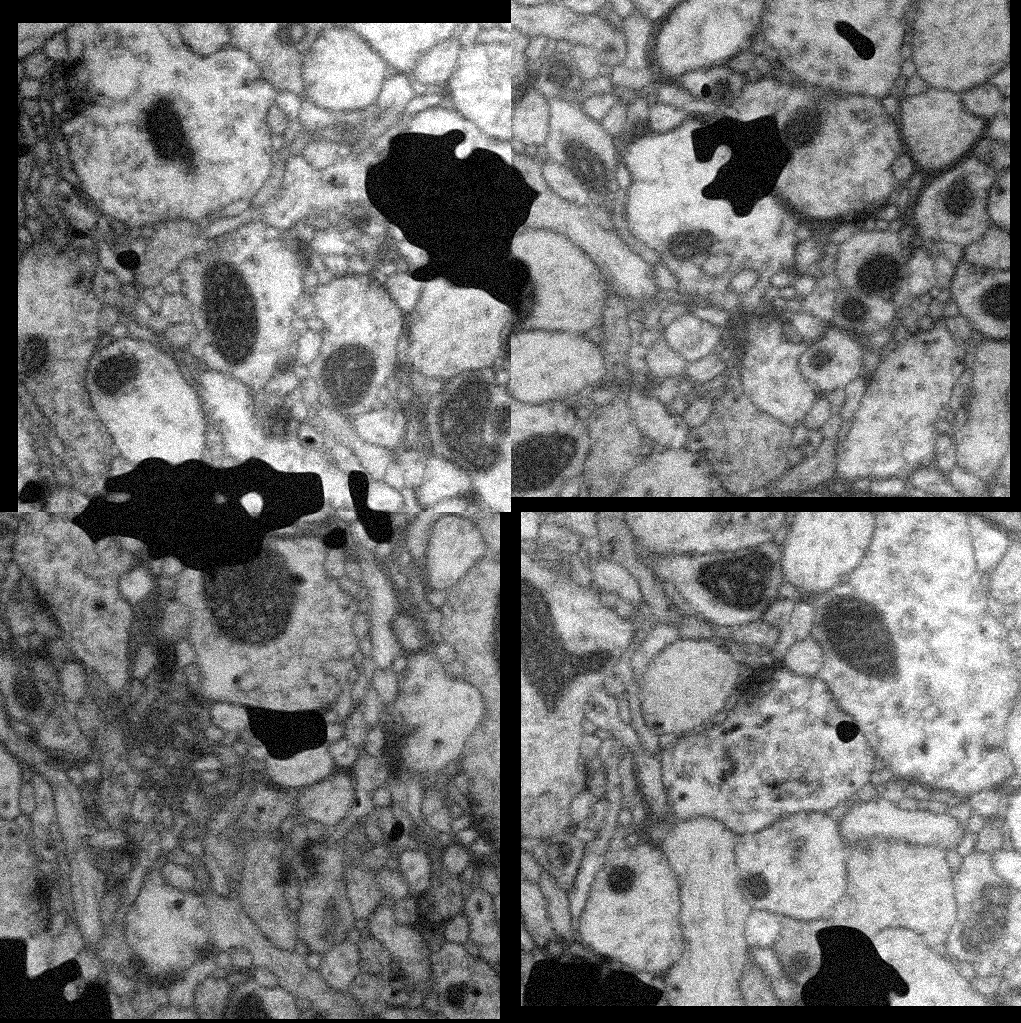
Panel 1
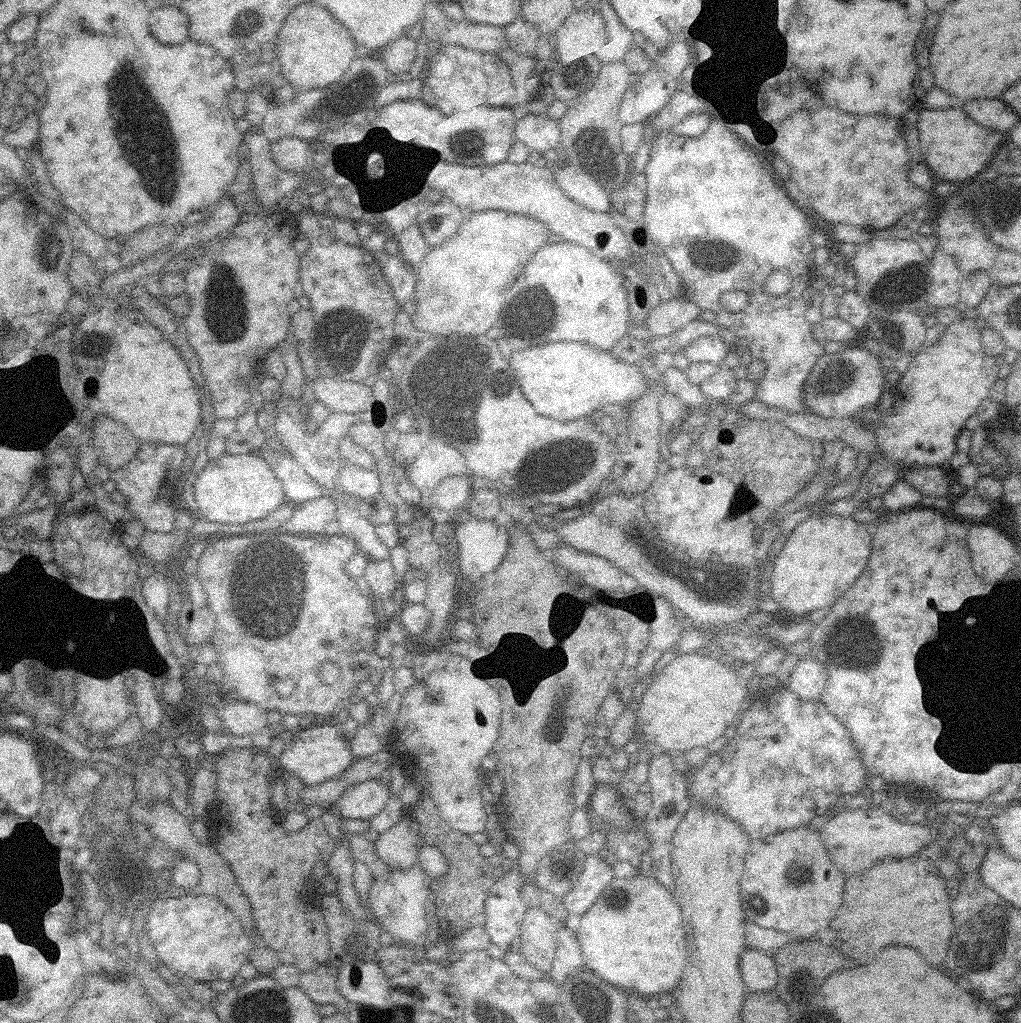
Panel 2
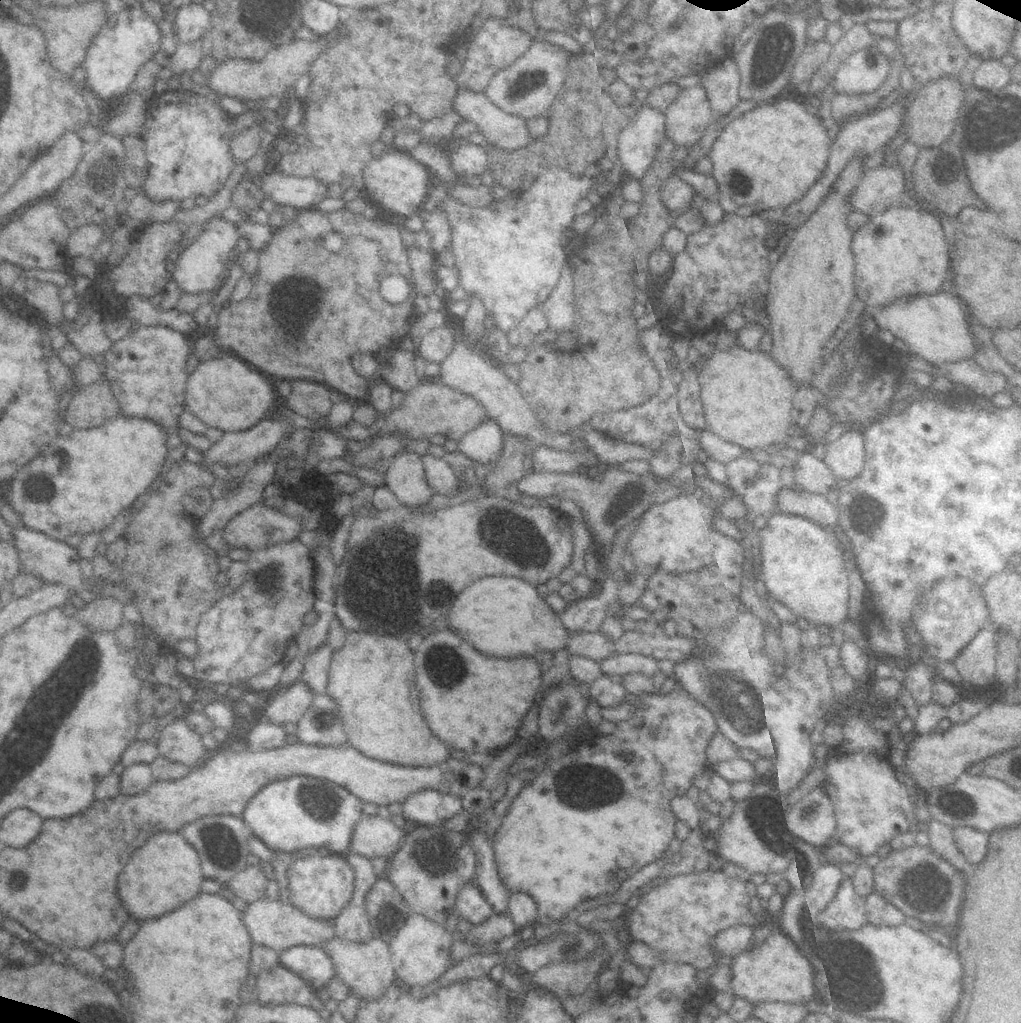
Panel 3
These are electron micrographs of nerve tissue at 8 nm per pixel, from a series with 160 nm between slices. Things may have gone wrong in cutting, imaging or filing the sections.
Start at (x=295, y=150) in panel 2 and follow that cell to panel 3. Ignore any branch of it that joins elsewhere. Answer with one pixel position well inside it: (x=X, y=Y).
(x=179, y=744)

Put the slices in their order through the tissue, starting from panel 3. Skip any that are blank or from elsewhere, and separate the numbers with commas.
3, 2, 1

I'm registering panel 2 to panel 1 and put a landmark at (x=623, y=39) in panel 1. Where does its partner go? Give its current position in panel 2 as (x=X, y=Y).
(x=649, y=46)

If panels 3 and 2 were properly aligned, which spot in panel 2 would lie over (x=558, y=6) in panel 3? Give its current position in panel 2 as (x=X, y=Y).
(x=398, y=977)

